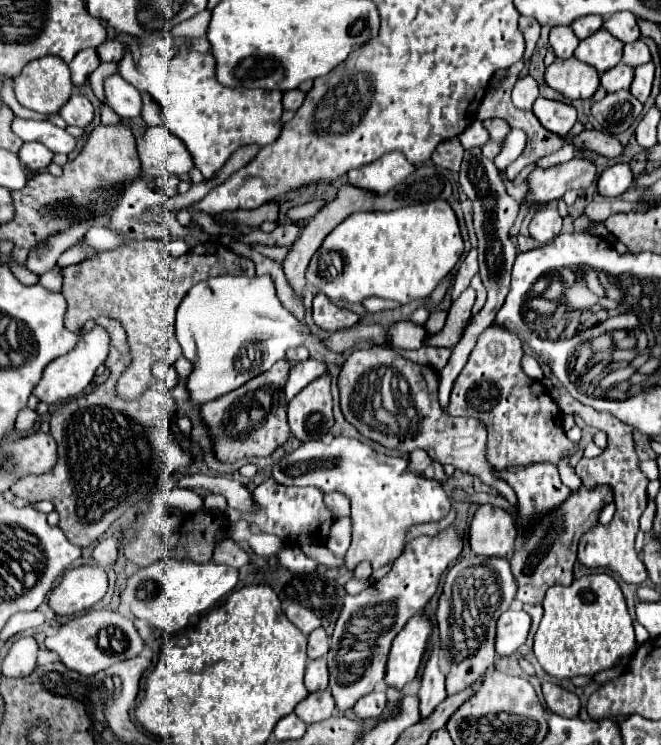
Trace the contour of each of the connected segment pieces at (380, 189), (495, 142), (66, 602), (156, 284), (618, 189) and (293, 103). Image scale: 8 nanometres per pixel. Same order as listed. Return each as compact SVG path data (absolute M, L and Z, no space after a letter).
M393 151L375 163L363 165L359 169L349 171L349 185L359 187L363 191L371 191L375 195L387 195L391 189L401 185L409 175L415 173L415 165L411 165L403 153Z
M485 119L483 127L489 131L489 141L481 147L481 151L487 155L487 159L495 159L503 149L507 135L511 133L511 125L503 119Z
M81 565L65 571L61 583L49 595L49 607L57 615L75 615L91 609L107 593L107 573L99 565Z
M131 241L129 245L99 253L79 265L61 269L63 295L67 299L65 325L77 331L85 321L97 317L117 319L125 333L131 363L119 377L115 391L121 399L137 399L153 385L153 363L161 359L175 361L181 357L179 343L175 339L175 311L187 291L209 277L217 275L255 275L255 263L247 257L239 257L219 241L199 243L181 257L171 257L163 241Z
M615 163L607 167L597 179L597 193L607 199L621 197L633 183L633 173L627 163Z
M293 89L293 91L285 91L283 93L283 109L285 111L297 111L301 107L305 99L305 93L301 93L299 89Z

